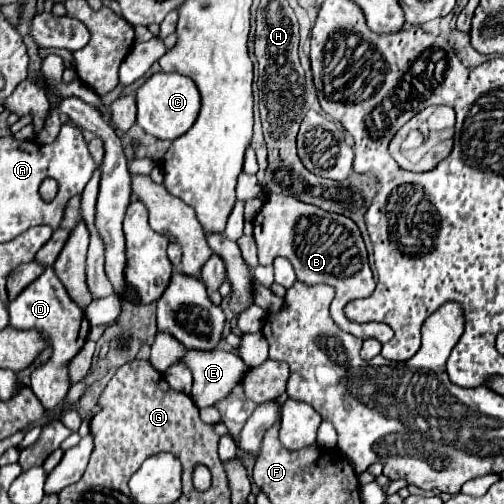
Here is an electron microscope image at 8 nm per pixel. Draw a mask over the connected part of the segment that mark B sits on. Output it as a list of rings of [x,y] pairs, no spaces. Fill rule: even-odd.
[[[269,192],[263,208],[253,220],[253,236],[257,240],[257,250],[259,250],[259,264],[267,266],[273,264],[277,256],[285,256],[297,274],[299,282],[305,284],[331,284],[337,294],[335,300],[331,302],[331,318],[335,324],[357,336],[357,338],[367,338],[373,336],[381,344],[389,342],[393,338],[391,326],[379,322],[367,322],[357,324],[345,318],[345,304],[355,298],[367,298],[375,290],[375,280],[369,268],[367,260],[367,248],[363,242],[363,236],[355,222],[343,214],[333,214],[325,212],[313,204],[305,204],[293,196],[283,196]]]

